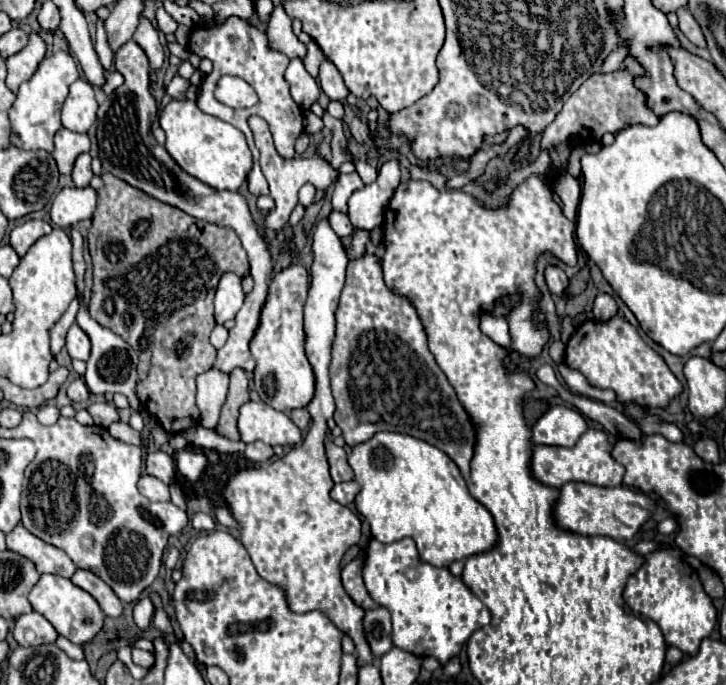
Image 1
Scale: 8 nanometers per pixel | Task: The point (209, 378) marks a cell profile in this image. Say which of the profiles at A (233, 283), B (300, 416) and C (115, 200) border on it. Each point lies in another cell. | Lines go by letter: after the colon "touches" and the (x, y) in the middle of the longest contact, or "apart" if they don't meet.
A: apart
B: apart
C: touches (195, 394)

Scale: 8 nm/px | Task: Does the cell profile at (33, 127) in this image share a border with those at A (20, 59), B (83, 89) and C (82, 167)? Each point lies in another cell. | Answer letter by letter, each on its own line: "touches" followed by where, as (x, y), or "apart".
A: touches (31, 75)
B: touches (64, 101)
C: apart

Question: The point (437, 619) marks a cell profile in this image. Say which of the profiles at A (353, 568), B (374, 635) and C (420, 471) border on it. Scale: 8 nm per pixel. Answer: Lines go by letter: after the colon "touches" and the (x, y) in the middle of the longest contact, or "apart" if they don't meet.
A: touches (366, 586)
B: touches (390, 621)
C: touches (416, 549)

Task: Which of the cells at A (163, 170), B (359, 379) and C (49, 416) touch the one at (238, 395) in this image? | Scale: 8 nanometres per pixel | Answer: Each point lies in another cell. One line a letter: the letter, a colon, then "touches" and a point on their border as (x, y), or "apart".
A: touches (241, 368)
B: apart
C: apart

